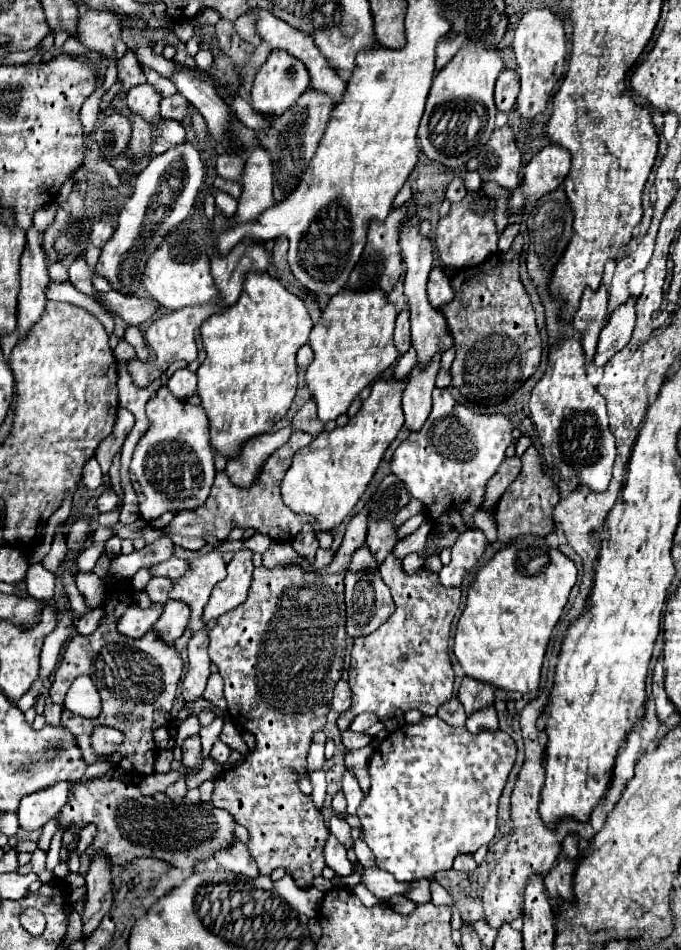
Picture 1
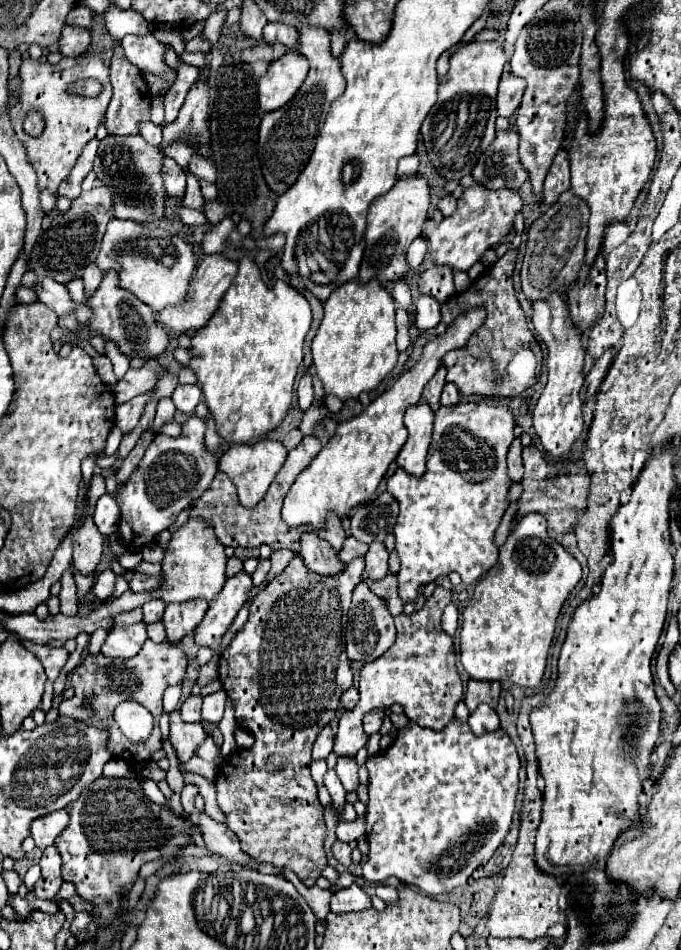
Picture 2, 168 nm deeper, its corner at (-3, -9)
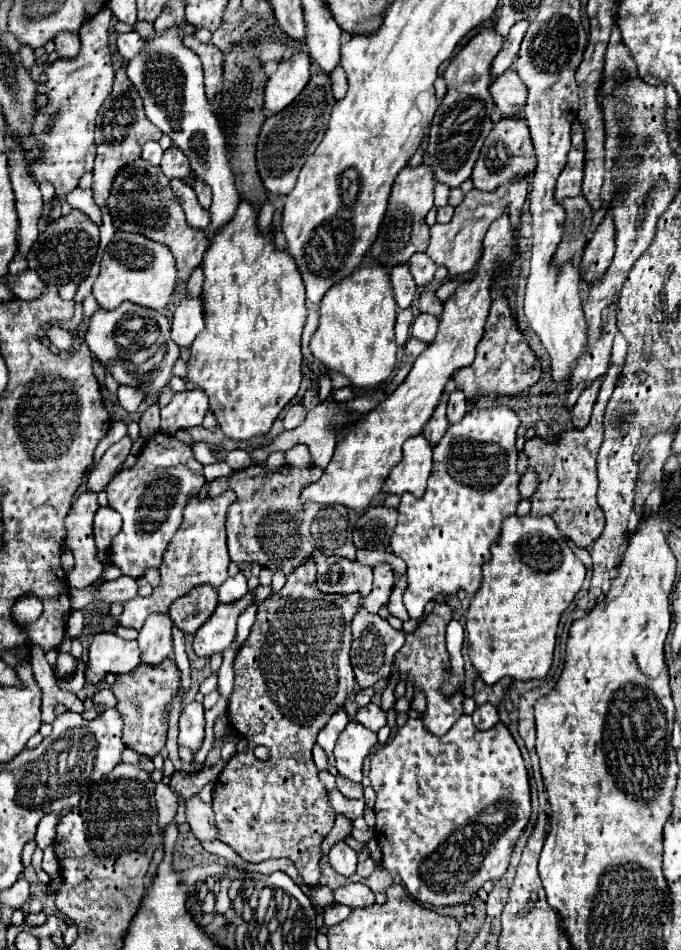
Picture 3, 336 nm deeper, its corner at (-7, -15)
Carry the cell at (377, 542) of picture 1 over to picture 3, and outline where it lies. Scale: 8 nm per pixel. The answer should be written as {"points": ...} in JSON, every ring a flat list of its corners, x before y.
{"points":[[390,564,374,566,374,586,372,586,372,592,368,596,364,596,362,606,368,612,376,614,382,606,386,606,392,586,394,586,394,572,392,572]]}

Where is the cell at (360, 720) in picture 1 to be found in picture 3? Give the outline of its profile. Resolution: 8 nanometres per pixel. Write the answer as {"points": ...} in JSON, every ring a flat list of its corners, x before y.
{"points":[[368,704,364,708,360,708,356,714,354,714,354,720,364,724,366,728,370,728,372,732,378,732,382,726,386,726,386,712,376,706,376,704]]}

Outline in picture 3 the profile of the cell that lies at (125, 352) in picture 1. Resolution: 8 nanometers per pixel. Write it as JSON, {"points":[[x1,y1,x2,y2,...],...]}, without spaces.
{"points":[[240,200,238,204,238,210,236,214,232,216,232,220,228,224,224,224,224,228,220,228,206,252,204,252,204,258,202,258,202,268,204,268,204,284,202,284,202,302,204,302,204,320,206,320,206,328,204,332,200,332,200,336,194,340,192,348,190,348,190,360,188,360,188,378,200,386,208,398,210,398,210,410,214,412,214,416,218,418,218,424,222,428,222,432,232,438,232,440,248,440,252,436,258,436,258,434,266,434,272,426,272,422,276,420,276,416,280,414,280,410,296,396,298,388,300,388,300,382,302,382,302,352,300,352,300,336,302,336,302,330,304,330,304,324,306,324,306,294,304,294,304,282,302,282,302,276,300,276,300,270,294,262,294,258,286,252,286,250,276,250,274,246,274,238,272,234,264,234,258,230,258,210,254,208,252,202,248,200]]}

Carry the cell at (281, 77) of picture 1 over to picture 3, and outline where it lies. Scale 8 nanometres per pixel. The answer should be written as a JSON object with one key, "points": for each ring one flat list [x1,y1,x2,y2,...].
{"points":[[294,52,278,64,278,70,268,78,264,92,264,108,270,114,284,110,310,80,310,54]]}

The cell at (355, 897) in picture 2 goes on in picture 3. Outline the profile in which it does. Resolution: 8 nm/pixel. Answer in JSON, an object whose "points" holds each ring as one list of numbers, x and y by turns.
{"points":[[332,904,332,908,326,908,324,910,324,924,326,926,334,926,334,924,340,924,342,920,346,920,350,916,350,908,348,906,342,906,342,904]]}

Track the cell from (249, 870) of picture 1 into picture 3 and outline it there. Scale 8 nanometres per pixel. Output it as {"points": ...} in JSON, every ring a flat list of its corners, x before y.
{"points":[[192,796,186,800,186,818,188,824,194,832,194,836,204,842,204,840,216,840,218,832,214,826,214,812,210,804,204,804,200,796]]}

